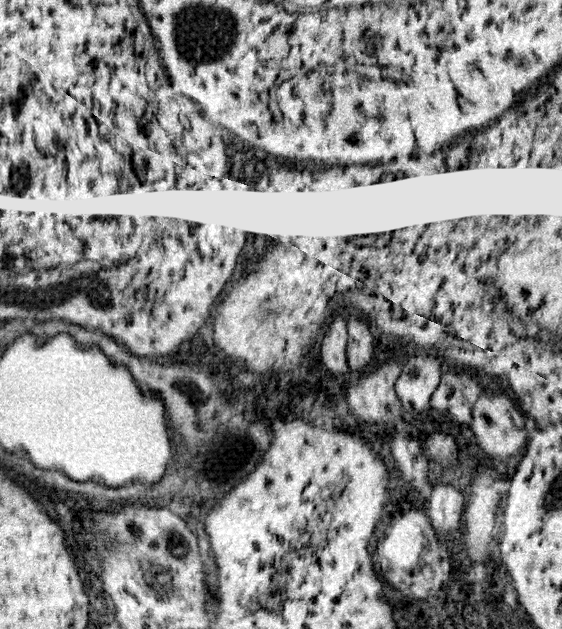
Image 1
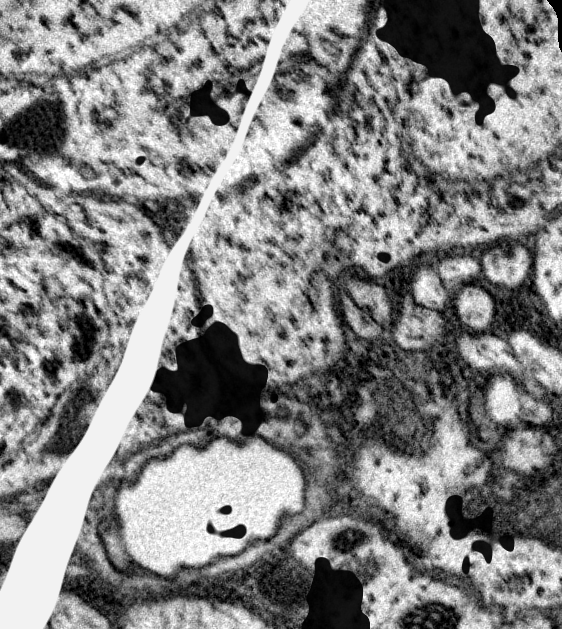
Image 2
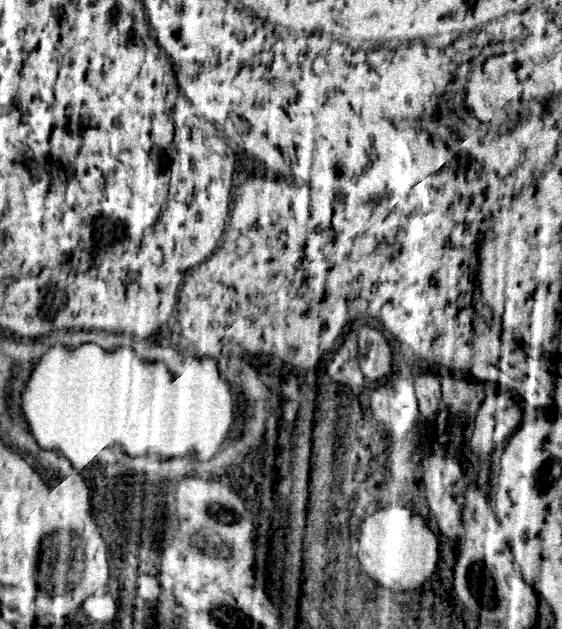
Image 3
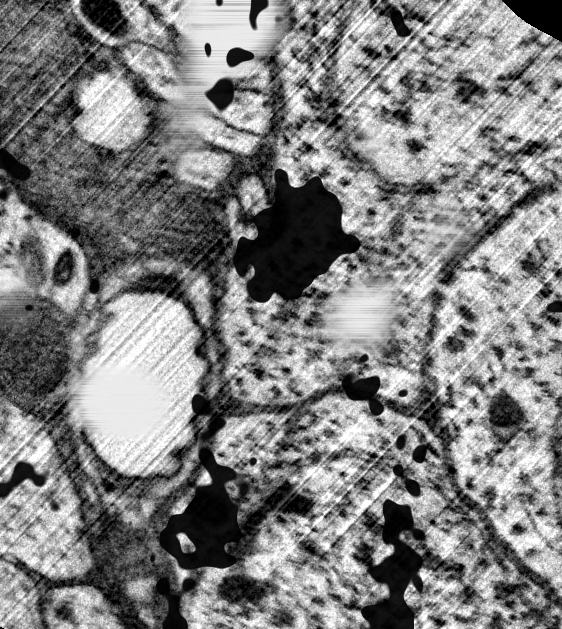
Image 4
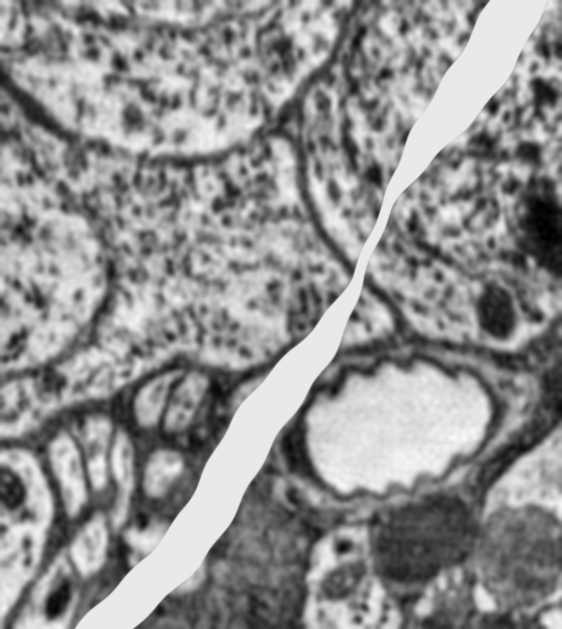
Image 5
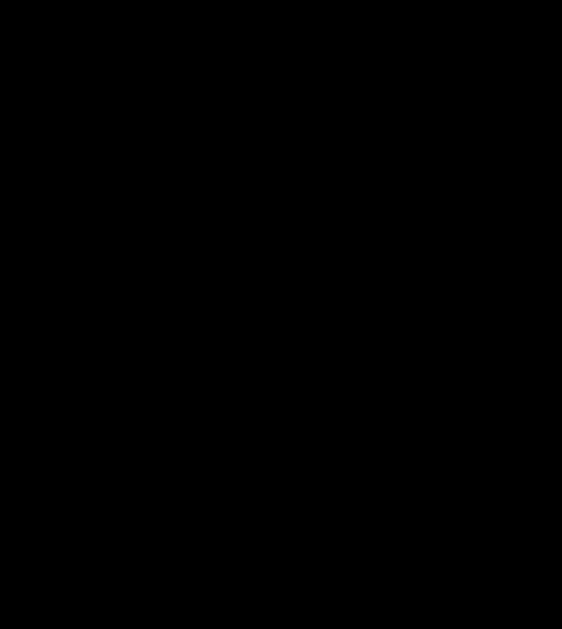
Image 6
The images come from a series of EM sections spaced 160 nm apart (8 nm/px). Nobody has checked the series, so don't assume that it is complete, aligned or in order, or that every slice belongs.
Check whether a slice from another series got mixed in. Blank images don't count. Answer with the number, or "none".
none

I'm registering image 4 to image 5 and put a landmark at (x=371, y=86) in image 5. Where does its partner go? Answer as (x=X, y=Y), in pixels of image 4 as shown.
(x=423, y=509)

